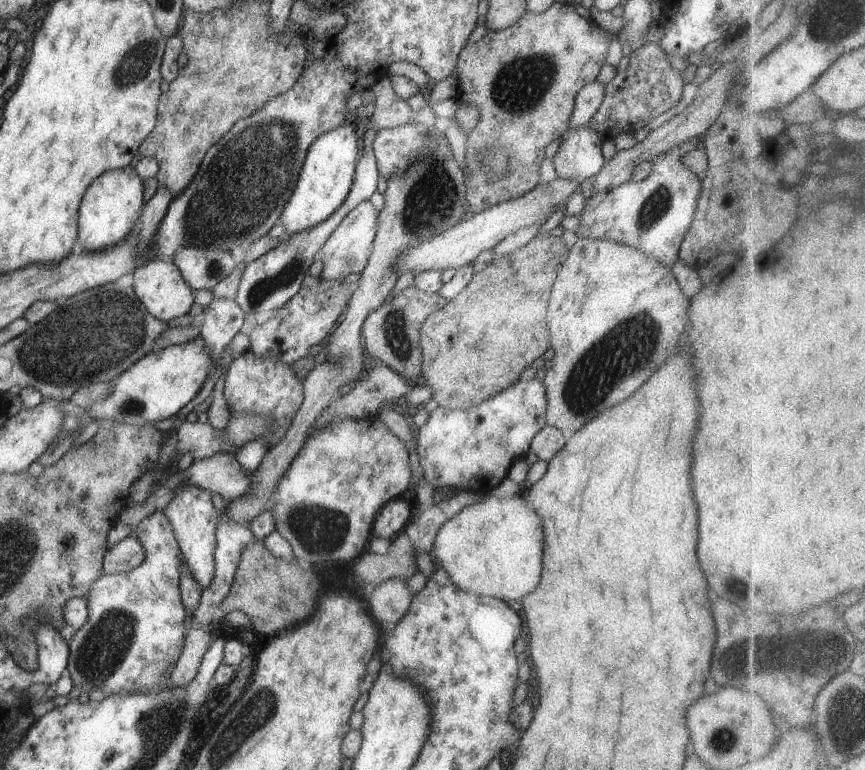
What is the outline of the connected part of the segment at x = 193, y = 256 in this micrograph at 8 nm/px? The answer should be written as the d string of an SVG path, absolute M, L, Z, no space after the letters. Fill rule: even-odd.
M186 246L173 258L186 284L193 290L210 290L233 272L238 265L231 253L212 248Z

